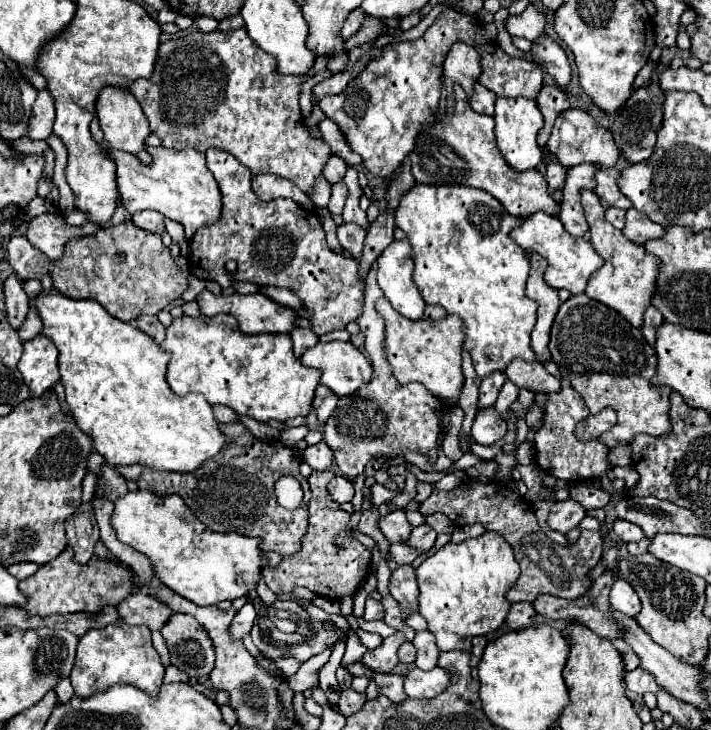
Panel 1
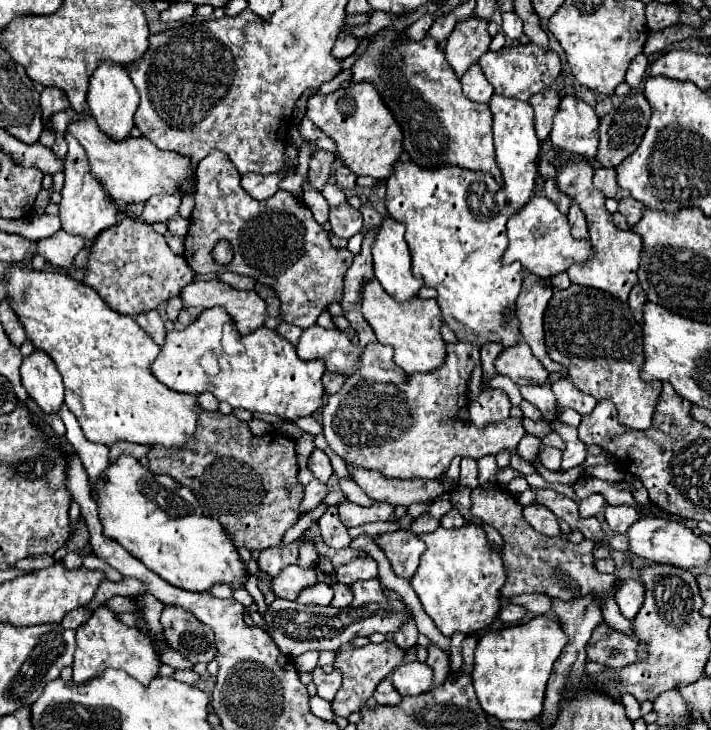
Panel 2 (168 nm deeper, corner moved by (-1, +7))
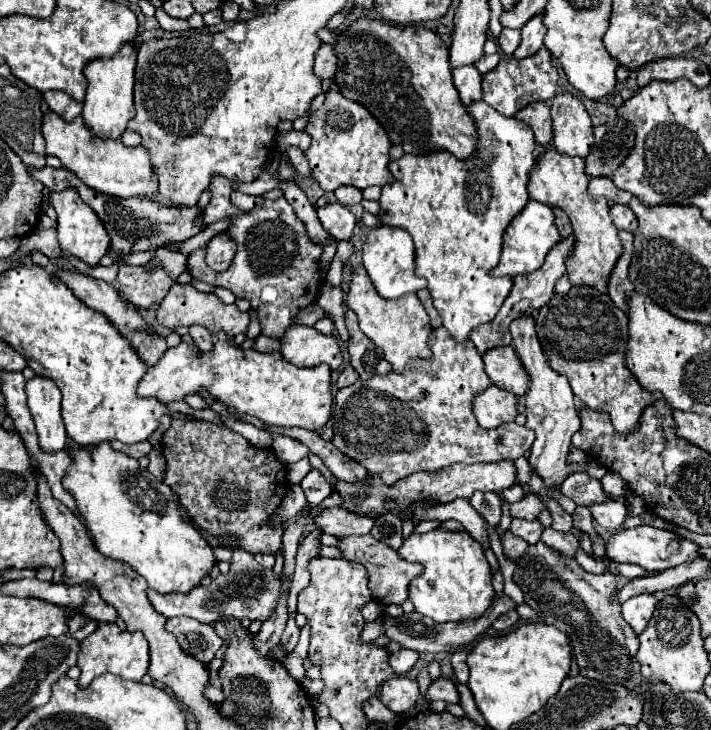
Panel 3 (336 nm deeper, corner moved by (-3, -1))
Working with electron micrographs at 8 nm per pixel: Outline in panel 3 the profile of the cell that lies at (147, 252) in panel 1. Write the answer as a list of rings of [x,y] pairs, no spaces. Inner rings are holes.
[[[122,266],[118,272],[118,290],[122,298],[136,308],[152,308],[154,304],[158,304],[174,282],[176,280],[170,278],[162,268],[146,272],[142,266]]]

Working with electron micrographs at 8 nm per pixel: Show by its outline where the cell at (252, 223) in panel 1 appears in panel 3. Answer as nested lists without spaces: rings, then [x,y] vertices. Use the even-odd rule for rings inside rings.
[[[214,176],[210,182],[210,190],[212,190],[212,200],[206,206],[202,218],[206,224],[212,224],[230,216],[232,226],[228,228],[228,234],[238,244],[238,252],[234,256],[230,270],[220,274],[206,266],[204,262],[206,250],[200,248],[188,256],[188,270],[196,280],[228,288],[238,298],[248,300],[258,314],[262,334],[270,338],[282,338],[286,328],[294,324],[294,316],[302,308],[310,306],[318,296],[324,276],[318,268],[322,246],[310,242],[304,222],[298,220],[286,198],[264,200],[262,206],[252,208],[250,212],[240,212],[230,204],[232,188],[228,178]]]

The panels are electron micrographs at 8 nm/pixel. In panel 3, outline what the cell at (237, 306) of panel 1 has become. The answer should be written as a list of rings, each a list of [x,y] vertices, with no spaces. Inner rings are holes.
[[[174,282],[166,298],[156,306],[156,320],[160,326],[166,326],[170,330],[176,330],[178,326],[188,328],[192,324],[200,324],[208,328],[212,336],[216,336],[218,332],[224,332],[230,344],[242,344],[246,340],[246,328],[250,322],[250,314],[240,312],[236,304],[224,304],[216,294],[204,294],[204,292],[198,292],[192,284]]]

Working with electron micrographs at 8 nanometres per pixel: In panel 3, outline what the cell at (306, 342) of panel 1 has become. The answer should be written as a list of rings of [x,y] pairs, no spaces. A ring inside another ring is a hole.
[[[260,334],[260,336],[254,340],[252,350],[258,350],[258,352],[276,352],[276,350],[280,350],[280,340],[268,338],[268,336],[262,336],[262,334]]]

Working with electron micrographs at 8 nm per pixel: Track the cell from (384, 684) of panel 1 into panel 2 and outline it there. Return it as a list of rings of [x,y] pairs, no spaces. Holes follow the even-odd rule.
[[[384,678],[376,686],[374,698],[376,698],[378,704],[384,704],[384,706],[394,706],[394,704],[400,704],[400,700],[402,700],[402,696],[396,692],[396,688],[392,688],[392,680],[390,678]]]

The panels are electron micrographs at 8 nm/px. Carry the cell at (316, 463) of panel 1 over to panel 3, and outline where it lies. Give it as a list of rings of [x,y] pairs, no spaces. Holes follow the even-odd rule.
[[[310,470],[300,482],[300,488],[304,490],[304,496],[310,506],[318,506],[326,496],[332,494],[332,484],[318,470]]]

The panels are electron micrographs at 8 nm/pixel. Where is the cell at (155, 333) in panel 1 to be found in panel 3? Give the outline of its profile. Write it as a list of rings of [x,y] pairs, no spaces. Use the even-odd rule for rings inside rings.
[[[136,332],[128,340],[130,340],[132,348],[138,352],[138,356],[142,358],[142,362],[148,364],[148,366],[154,366],[162,358],[162,354],[166,352],[164,338],[154,336],[154,334],[150,336],[150,332],[144,332],[144,334]]]

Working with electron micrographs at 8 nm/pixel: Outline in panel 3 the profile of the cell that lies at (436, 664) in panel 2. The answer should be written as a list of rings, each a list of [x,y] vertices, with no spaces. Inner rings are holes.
[[[438,678],[434,684],[430,684],[426,698],[428,698],[428,702],[434,702],[434,700],[444,700],[444,702],[452,702],[452,704],[460,702],[456,684],[450,680],[442,680],[442,678]]]

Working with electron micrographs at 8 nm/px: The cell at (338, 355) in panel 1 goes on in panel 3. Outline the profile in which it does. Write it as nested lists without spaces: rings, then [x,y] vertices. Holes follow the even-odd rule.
[[[300,324],[286,330],[286,336],[282,336],[280,354],[286,358],[286,362],[300,368],[312,368],[324,362],[332,370],[338,370],[344,360],[334,336],[324,336],[312,326]]]

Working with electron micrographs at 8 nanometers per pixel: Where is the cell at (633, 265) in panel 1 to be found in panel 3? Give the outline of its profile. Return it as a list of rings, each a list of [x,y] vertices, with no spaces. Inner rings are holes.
[[[548,148],[532,166],[530,170],[530,182],[528,182],[528,194],[532,200],[544,202],[550,208],[560,208],[566,212],[572,224],[572,236],[574,236],[574,252],[570,252],[570,258],[566,258],[566,268],[570,282],[574,286],[592,286],[600,292],[606,292],[608,276],[616,264],[616,260],[622,254],[622,244],[618,238],[618,228],[610,220],[610,208],[606,198],[594,198],[588,194],[588,176],[584,174],[584,160],[582,158],[570,158],[566,154],[560,154],[556,148]]]

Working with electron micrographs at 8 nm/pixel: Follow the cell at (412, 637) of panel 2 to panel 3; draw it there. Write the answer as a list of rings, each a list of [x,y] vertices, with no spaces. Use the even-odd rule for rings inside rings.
[[[402,648],[396,656],[390,656],[390,666],[392,666],[394,674],[402,676],[402,674],[406,674],[416,664],[416,660],[418,660],[418,652]]]

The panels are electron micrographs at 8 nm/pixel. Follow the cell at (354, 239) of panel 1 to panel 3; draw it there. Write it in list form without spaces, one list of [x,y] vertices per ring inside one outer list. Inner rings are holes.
[[[330,202],[322,208],[316,208],[316,214],[318,214],[318,220],[322,222],[324,230],[330,236],[334,236],[336,240],[348,240],[356,226],[354,214],[338,202]]]

